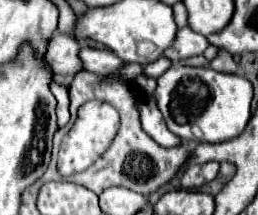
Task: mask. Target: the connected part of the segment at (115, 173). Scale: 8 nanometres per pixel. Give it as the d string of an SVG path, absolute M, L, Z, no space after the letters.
M80 71L72 85L70 85L70 113L74 115L78 111L80 105L84 105L86 101L98 99L104 103L110 103L118 113L120 113L120 131L116 135L116 139L112 141L112 147L108 147L108 151L98 157L96 163L92 163L92 167L88 167L84 173L78 173L66 181L82 185L90 191L94 191L96 195L100 195L104 189L112 187L112 185L122 185L128 187L136 193L142 193L144 197L150 197L152 193L156 193L158 189L162 189L164 185L168 185L180 171L182 165L186 165L186 161L190 159L192 153L192 145L188 141L184 141L178 147L162 147L158 145L142 127L140 127L140 117L138 117L138 109L136 109L136 101L142 99L144 95L130 83L104 83L104 77L94 75L94 73L86 73Z

